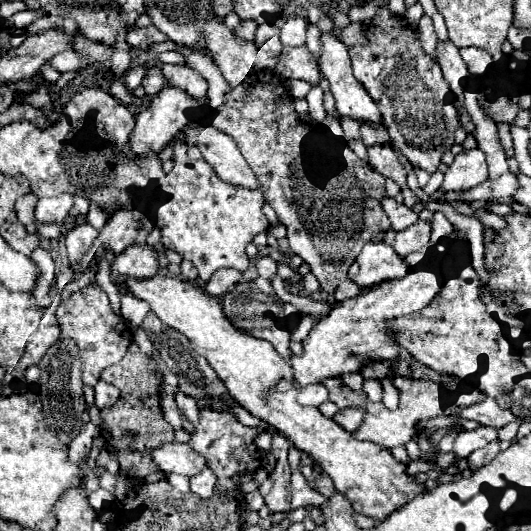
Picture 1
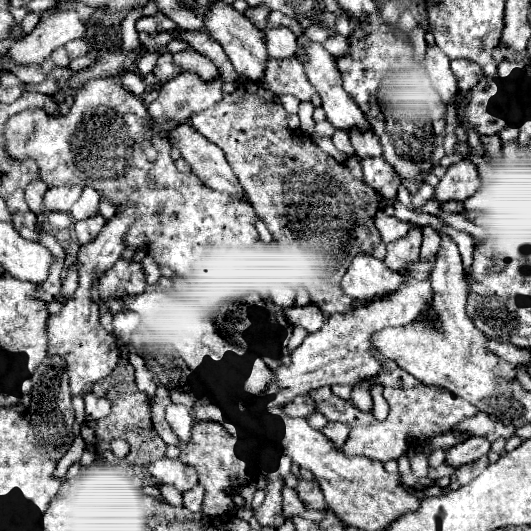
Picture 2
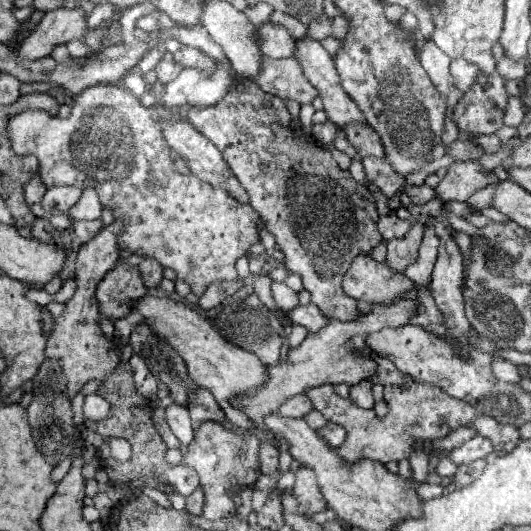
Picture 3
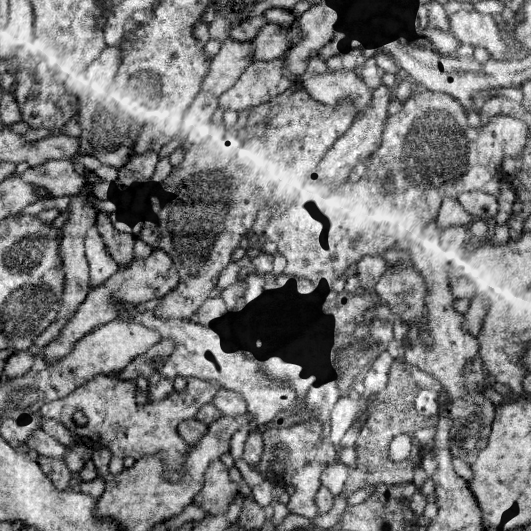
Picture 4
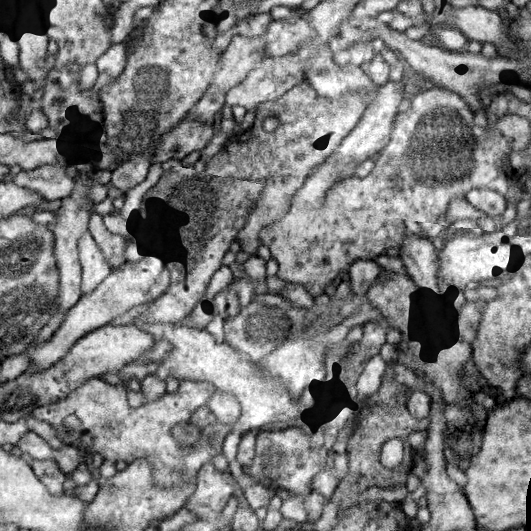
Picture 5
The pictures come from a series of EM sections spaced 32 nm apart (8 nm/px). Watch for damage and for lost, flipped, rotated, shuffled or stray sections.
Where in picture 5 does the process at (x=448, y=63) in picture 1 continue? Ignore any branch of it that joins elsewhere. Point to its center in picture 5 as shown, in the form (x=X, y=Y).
(x=112, y=61)

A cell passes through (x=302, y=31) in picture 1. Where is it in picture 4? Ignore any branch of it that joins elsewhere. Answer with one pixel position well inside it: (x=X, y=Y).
(x=274, y=41)

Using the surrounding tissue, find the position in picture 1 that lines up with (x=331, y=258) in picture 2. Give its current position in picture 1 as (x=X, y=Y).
(x=341, y=246)

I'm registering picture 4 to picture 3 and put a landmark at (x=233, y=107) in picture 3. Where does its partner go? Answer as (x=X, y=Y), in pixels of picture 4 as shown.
(x=306, y=112)

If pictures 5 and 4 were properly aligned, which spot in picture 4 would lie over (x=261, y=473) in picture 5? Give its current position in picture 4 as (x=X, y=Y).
(x=268, y=470)

